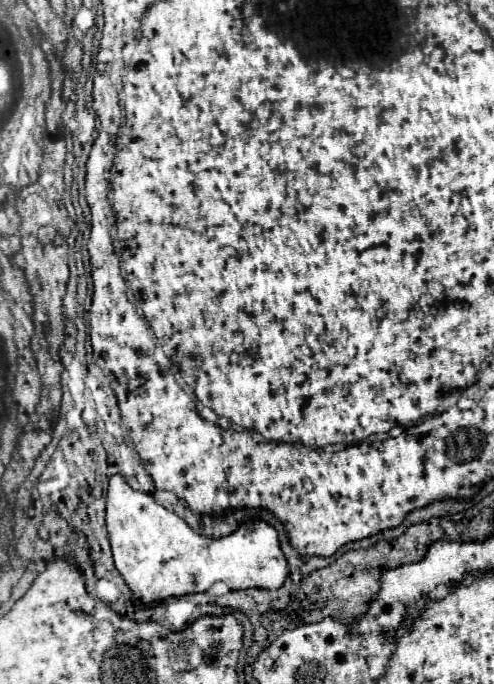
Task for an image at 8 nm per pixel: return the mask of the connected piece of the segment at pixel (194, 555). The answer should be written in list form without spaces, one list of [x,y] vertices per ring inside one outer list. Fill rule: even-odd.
[[[113,475],[109,479],[105,505],[107,505],[105,523],[107,523],[107,531],[109,531],[115,567],[123,575],[125,583],[129,585],[135,601],[155,603],[155,601],[163,601],[167,597],[203,593],[215,581],[223,581],[229,589],[249,589],[249,587],[279,589],[289,575],[289,563],[281,551],[277,529],[265,521],[241,523],[237,527],[237,531],[233,531],[227,537],[217,537],[217,539],[205,537],[205,535],[195,533],[185,523],[185,519],[181,519],[175,511],[169,511],[163,505],[159,505],[151,495],[131,489],[129,483],[121,475]]]

